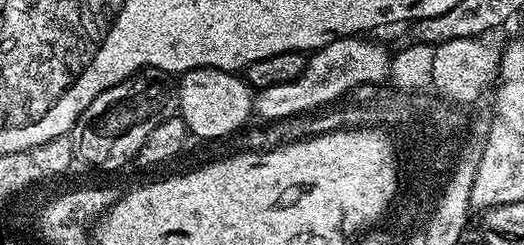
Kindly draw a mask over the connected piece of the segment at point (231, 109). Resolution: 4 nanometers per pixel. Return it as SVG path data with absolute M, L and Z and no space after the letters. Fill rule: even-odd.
M194 68L178 78L178 114L196 140L224 140L249 125L254 114L254 90L239 73L218 68Z

